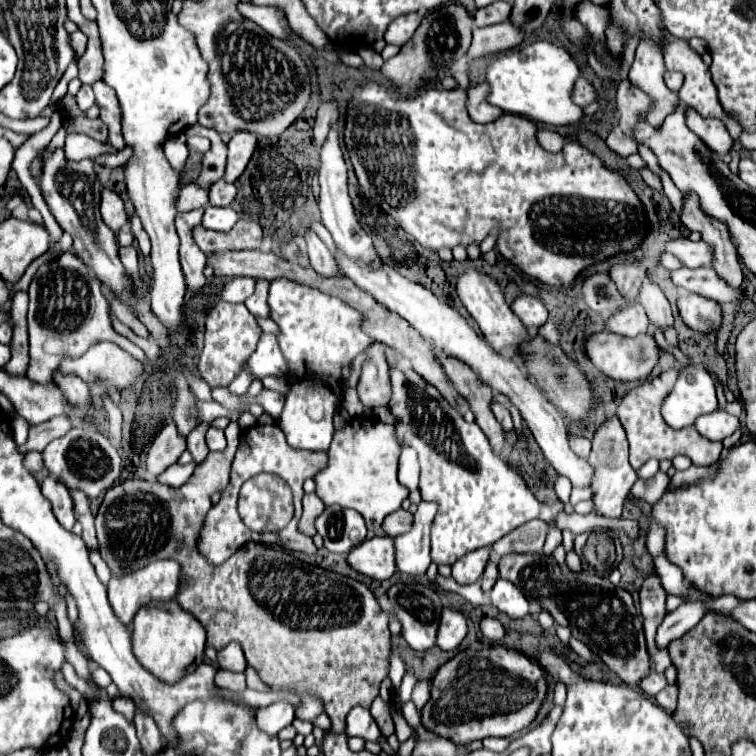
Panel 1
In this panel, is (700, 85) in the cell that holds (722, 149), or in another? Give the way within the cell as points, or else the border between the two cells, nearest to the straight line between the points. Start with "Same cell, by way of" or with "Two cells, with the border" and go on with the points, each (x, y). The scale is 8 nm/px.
Two cells, with the border (685, 106), (695, 108), (702, 116), (719, 117), (719, 119), (722, 119), (723, 124), (734, 140), (730, 153)

